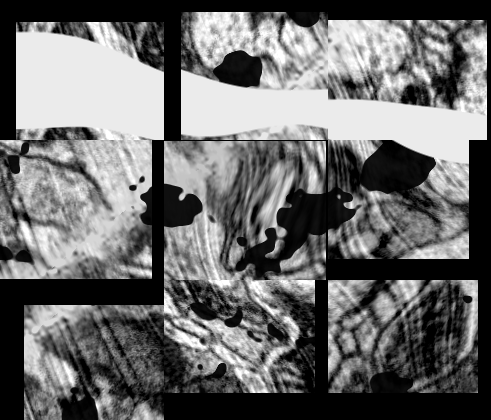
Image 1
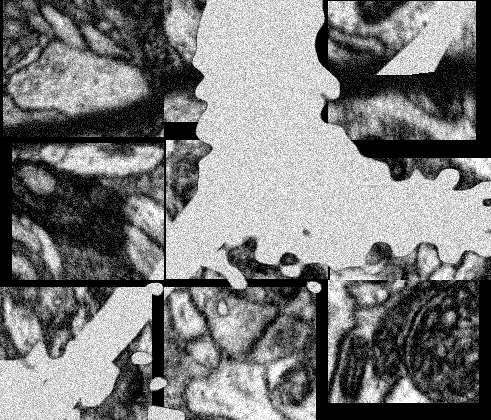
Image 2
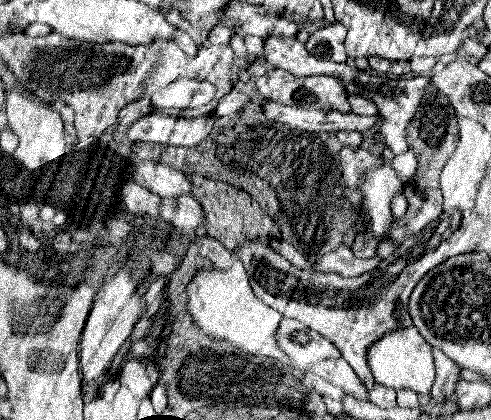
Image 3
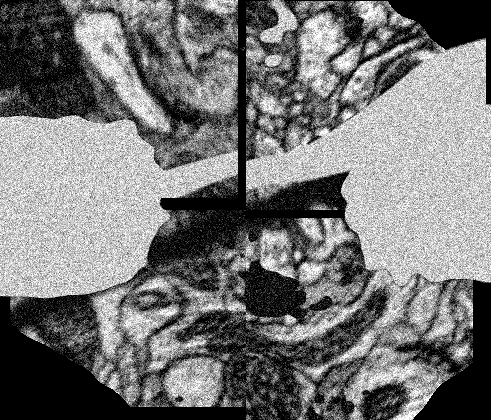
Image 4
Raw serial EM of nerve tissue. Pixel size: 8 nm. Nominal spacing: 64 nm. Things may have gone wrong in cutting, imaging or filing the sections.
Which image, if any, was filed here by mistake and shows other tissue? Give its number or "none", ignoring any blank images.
none

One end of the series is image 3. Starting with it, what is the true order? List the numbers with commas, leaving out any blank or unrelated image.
3, 4, 2, 1

